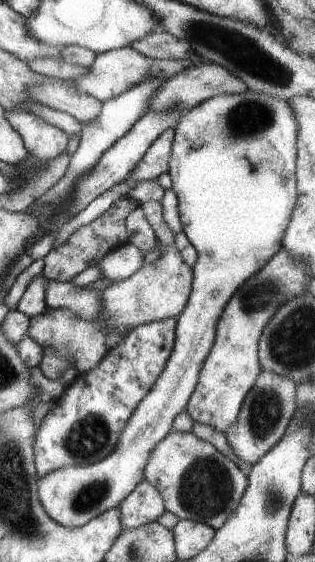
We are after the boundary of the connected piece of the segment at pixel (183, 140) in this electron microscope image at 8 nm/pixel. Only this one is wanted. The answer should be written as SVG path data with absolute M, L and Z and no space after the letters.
M244 90L244 92L239 92L238 94L219 94L218 96L213 96L212 98L202 101L200 104L189 108L181 113L176 124L173 126L173 143L171 146L171 155L168 163L167 173L171 177L171 190L176 195L177 200L177 212L179 222L181 224L181 230L191 246L197 252L197 260L192 267L192 284L191 293L189 294L187 303L183 306L183 310L177 316L175 320L175 331L174 331L174 344L172 345L172 352L165 364L165 368L161 370L161 374L157 376L157 380L153 384L150 392L137 404L135 412L129 416L125 428L121 430L121 436L119 436L119 442L115 446L113 452L102 460L95 462L94 464L87 465L74 465L74 466L61 466L61 468L55 468L43 476L37 478L37 496L39 498L39 503L43 508L43 511L49 516L50 520L61 524L66 528L78 528L83 526L99 516L103 512L110 510L111 508L117 507L135 486L144 480L143 478L143 468L145 467L145 462L149 458L149 452L157 446L157 442L166 436L170 431L171 422L173 418L177 417L177 414L181 410L185 409L187 405L187 400L191 397L191 392L195 389L195 384L197 383L197 374L199 373L199 368L201 368L201 360L205 360L205 354L209 352L211 344L213 344L215 324L217 324L217 318L223 310L223 306L227 304L227 300L233 296L233 292L249 278L253 276L257 270L261 270L263 264L267 264L267 260L281 246L281 240L285 234L287 225L289 224L291 213L293 212L293 206L297 200L297 150L296 150L296 140L297 140L297 122L293 118L291 108L289 108L289 99L281 100L277 96L269 96L269 94L261 94L261 92L253 92L253 90Z

